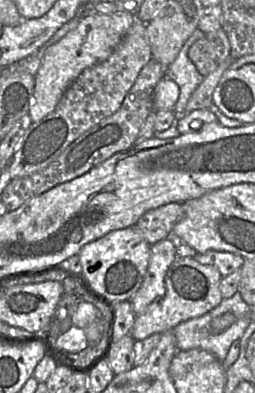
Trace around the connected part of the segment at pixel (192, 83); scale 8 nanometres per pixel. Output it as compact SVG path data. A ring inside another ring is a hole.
M198 28L194 30L184 43L176 59L169 65L165 76L176 82L180 88L179 97L173 110L176 114L176 120L184 116L190 97L204 79L188 55L190 47L204 35L205 33Z

